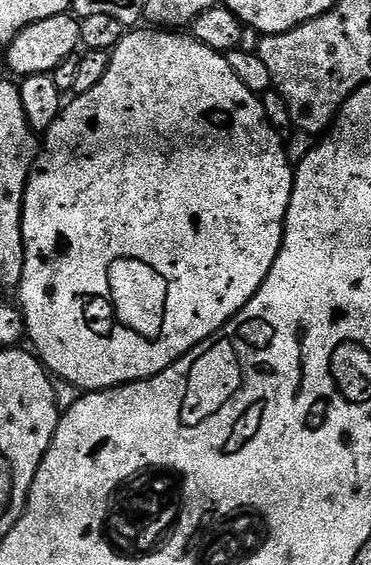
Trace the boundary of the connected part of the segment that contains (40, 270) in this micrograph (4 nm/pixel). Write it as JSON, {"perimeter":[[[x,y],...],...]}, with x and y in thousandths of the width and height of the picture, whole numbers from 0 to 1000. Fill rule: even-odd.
{"perimeter":[[[369,50],[340,58],[323,78],[294,97],[288,135],[278,135],[278,142],[267,142],[267,149],[256,149],[256,156],[245,156],[245,163],[208,166],[199,172],[199,181],[189,188],[183,182],[167,193],[164,204],[148,212],[148,219],[137,219],[137,227],[119,232],[116,250],[108,253],[89,303],[81,304],[78,322],[67,327],[67,361],[57,368],[57,416],[67,434],[67,465],[62,467],[62,488],[51,508],[51,519],[57,519],[51,547],[67,558],[73,598],[75,604],[89,604],[92,614],[86,612],[86,618],[108,634],[111,646],[132,657],[135,664],[170,673],[191,673],[191,680],[202,680],[221,694],[296,690],[302,683],[337,683],[348,676],[380,676],[388,669],[415,669],[420,662],[439,658],[461,644],[472,644],[504,623],[515,623],[547,602],[558,602],[580,588],[590,588],[590,581],[609,577],[693,522],[698,510],[709,510],[709,503],[757,444],[757,428],[768,423],[768,384],[774,382],[774,368],[784,361],[795,294],[779,278],[771,253],[763,250],[760,239],[739,230],[736,221],[720,212],[714,195],[704,189],[704,173],[679,166],[655,149],[655,142],[644,142],[644,135],[633,135],[633,127],[623,127],[615,101],[558,85],[558,78],[547,78],[534,67],[499,57],[469,57],[456,50],[380,51]]]}

